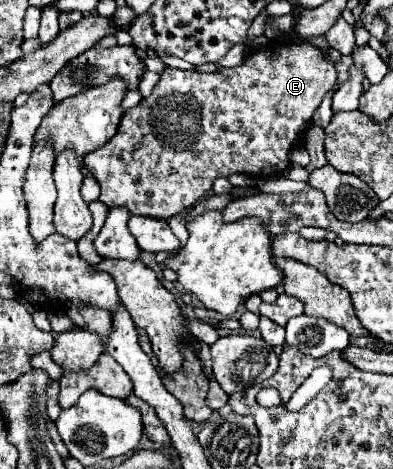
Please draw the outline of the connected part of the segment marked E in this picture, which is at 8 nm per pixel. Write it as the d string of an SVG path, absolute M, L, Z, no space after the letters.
M309 42L273 46L273 54L249 52L241 66L213 74L165 68L153 94L123 114L117 134L85 156L85 168L97 178L101 186L99 200L109 208L125 206L131 214L167 220L205 198L219 176L249 174L269 178L283 174L289 166L289 150L311 126L313 112L335 80L333 62Z

